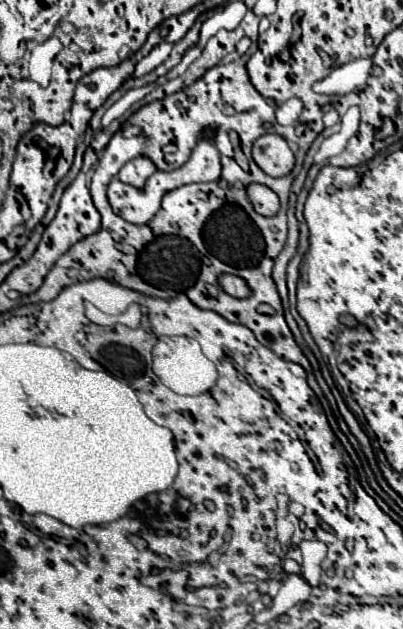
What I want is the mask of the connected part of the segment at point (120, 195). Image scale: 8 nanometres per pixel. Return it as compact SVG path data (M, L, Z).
M192 158L192 162L186 162L180 170L174 170L174 172L154 172L148 180L146 180L146 186L144 188L134 188L134 186L128 186L124 182L120 182L118 178L114 178L108 186L108 202L112 206L112 210L132 222L132 224L138 224L138 226L144 226L146 222L150 222L154 218L154 214L158 212L160 208L160 200L164 196L166 190L174 190L178 186L184 186L184 184L190 184L190 174L202 174L202 162L196 162Z

